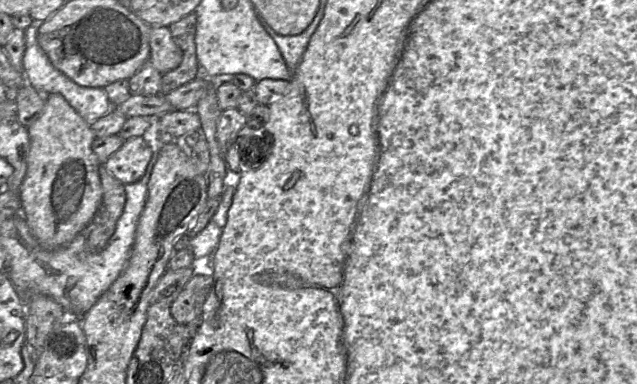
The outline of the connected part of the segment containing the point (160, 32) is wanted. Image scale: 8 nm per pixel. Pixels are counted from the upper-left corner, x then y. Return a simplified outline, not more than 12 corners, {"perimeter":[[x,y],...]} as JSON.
{"perimeter":[[151,26],[149,62],[161,74],[177,68],[182,50],[169,27]]}

